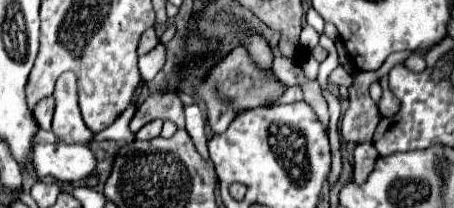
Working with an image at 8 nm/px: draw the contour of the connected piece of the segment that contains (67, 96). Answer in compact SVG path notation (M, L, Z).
M64 73L56 81L56 89L52 93L56 101L52 131L64 143L88 143L94 135L86 123L82 121L80 107L78 107L78 91L76 91L76 75Z

